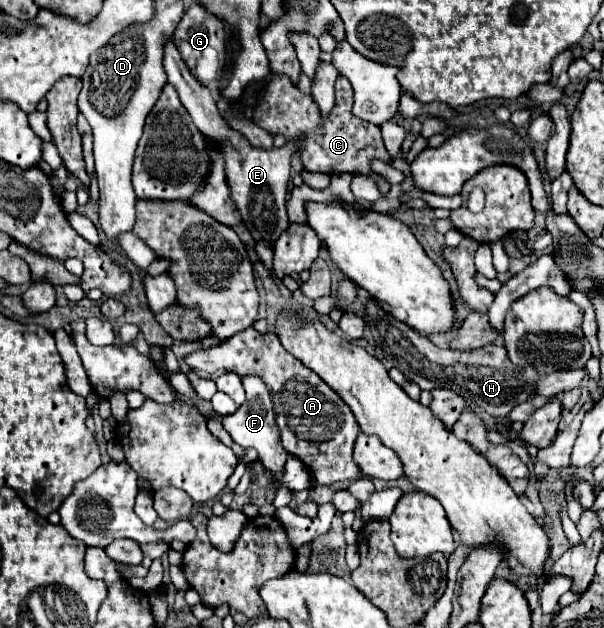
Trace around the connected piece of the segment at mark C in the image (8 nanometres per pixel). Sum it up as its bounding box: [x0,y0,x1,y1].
[253,77,391,195]

